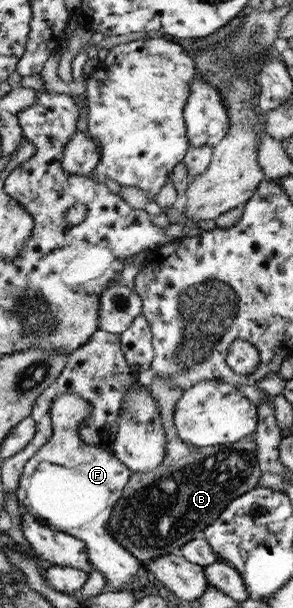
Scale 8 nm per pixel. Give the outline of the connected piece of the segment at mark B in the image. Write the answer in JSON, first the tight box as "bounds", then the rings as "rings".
{"bounds":[109,375,262,564],"rings":[[[156,375],[148,388],[161,412],[168,455],[161,467],[153,472],[132,472],[118,505],[114,505],[109,517],[109,533],[143,564],[155,557],[178,552],[183,545],[200,536],[233,500],[258,485],[262,472],[254,435],[243,437],[234,444],[210,448],[186,444],[173,422],[177,401],[185,391]]]}

